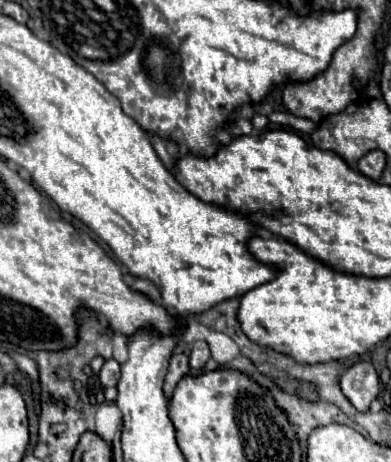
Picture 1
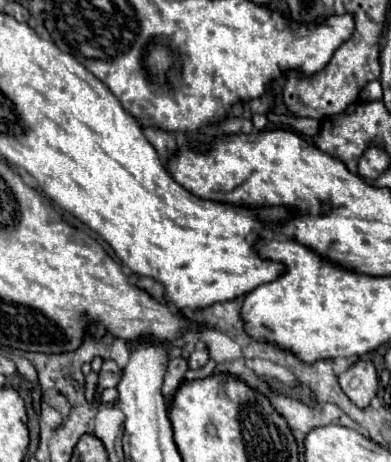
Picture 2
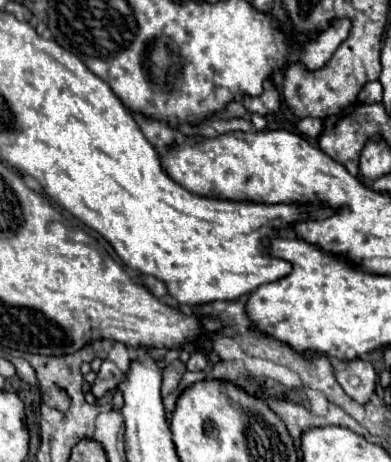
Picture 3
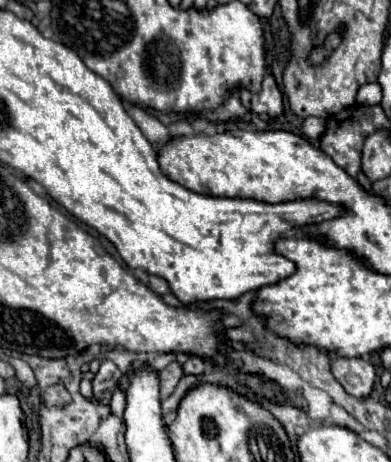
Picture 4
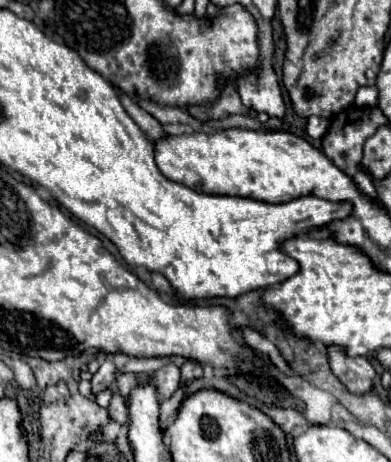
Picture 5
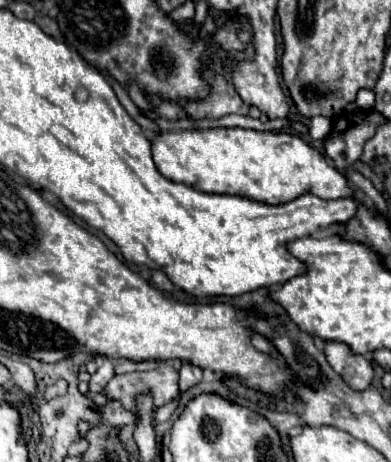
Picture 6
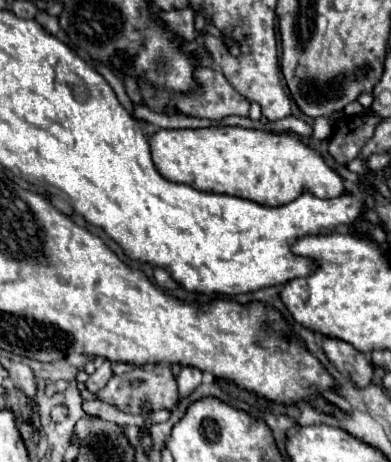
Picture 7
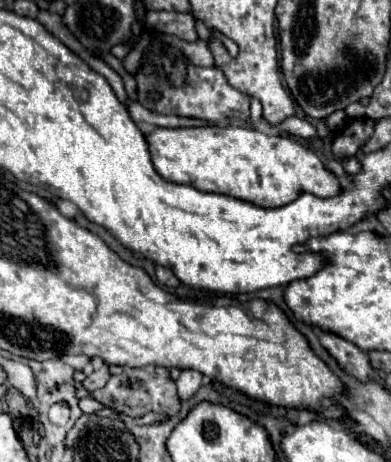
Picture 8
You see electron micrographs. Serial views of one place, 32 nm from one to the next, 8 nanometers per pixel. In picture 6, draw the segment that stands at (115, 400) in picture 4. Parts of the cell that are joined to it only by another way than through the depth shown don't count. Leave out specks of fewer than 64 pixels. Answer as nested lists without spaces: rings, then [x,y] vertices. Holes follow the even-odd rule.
[[[110,401],[104,406],[98,406],[99,410],[104,414],[107,422],[115,426],[124,426],[134,424],[136,416],[125,410],[118,401]]]

